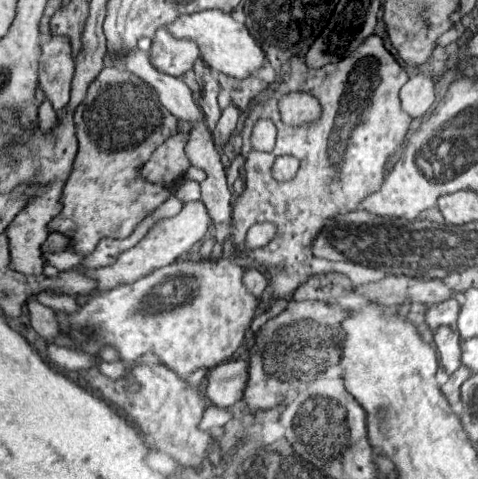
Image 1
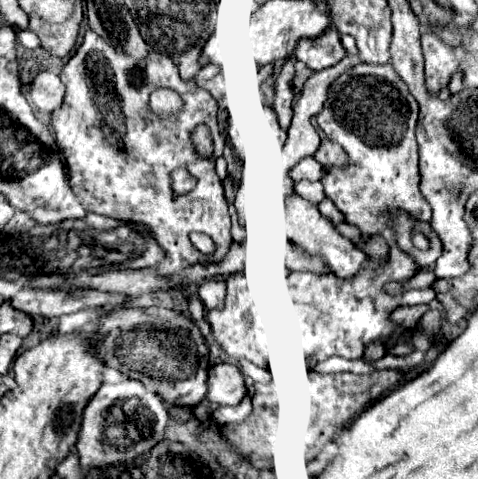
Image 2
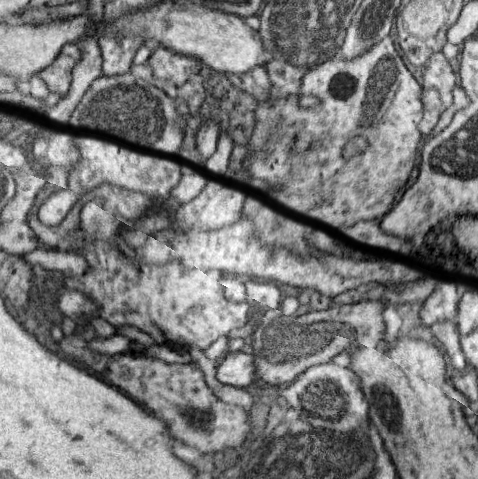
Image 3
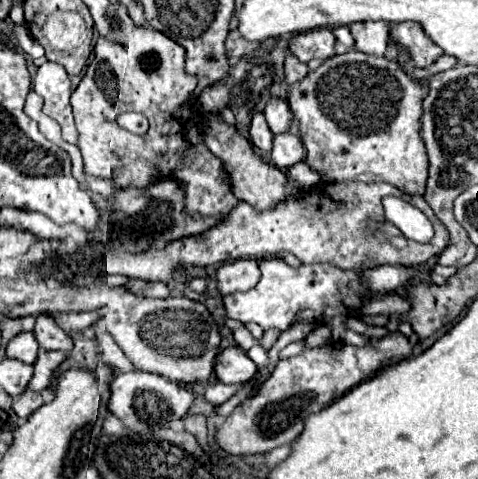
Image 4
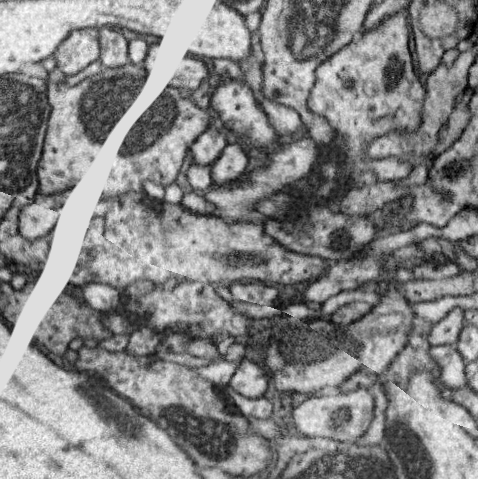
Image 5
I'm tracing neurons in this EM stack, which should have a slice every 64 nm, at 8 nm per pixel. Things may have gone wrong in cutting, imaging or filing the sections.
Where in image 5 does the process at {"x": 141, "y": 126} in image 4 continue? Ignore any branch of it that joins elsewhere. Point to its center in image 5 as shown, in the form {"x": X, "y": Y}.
{"x": 442, "y": 86}

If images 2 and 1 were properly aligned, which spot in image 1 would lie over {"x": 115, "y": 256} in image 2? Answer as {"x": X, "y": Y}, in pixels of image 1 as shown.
{"x": 344, "y": 248}

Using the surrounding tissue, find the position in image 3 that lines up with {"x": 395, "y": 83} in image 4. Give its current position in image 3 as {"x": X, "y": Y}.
{"x": 87, "y": 107}

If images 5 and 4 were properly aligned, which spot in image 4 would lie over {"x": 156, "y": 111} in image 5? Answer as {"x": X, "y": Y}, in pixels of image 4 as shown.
{"x": 336, "y": 90}

